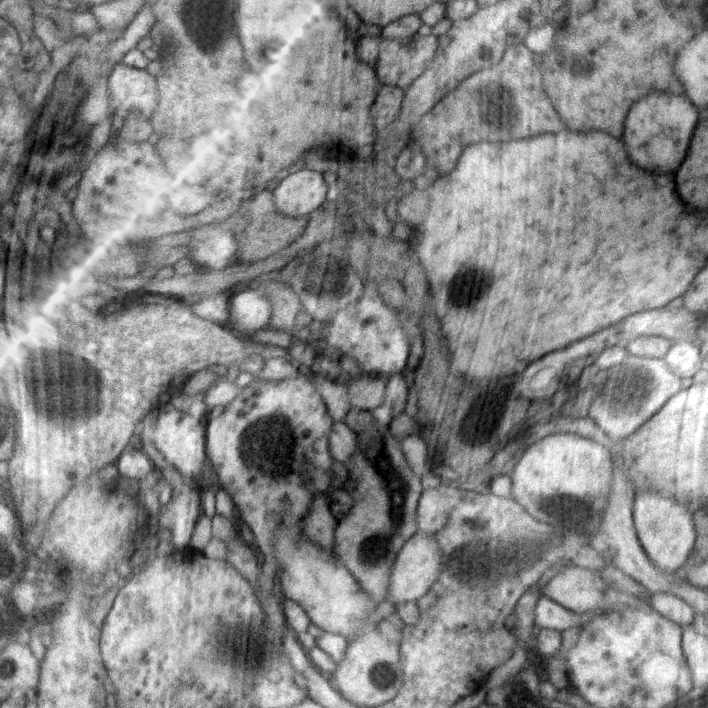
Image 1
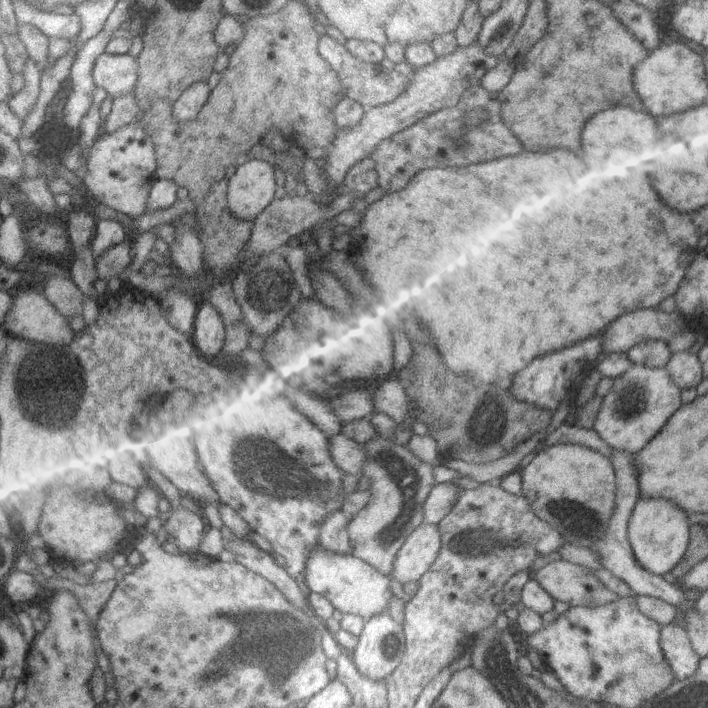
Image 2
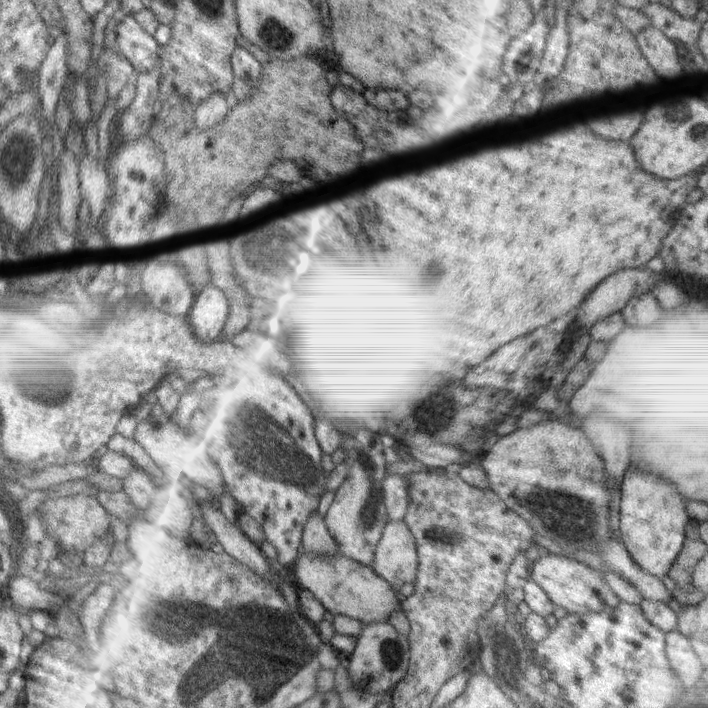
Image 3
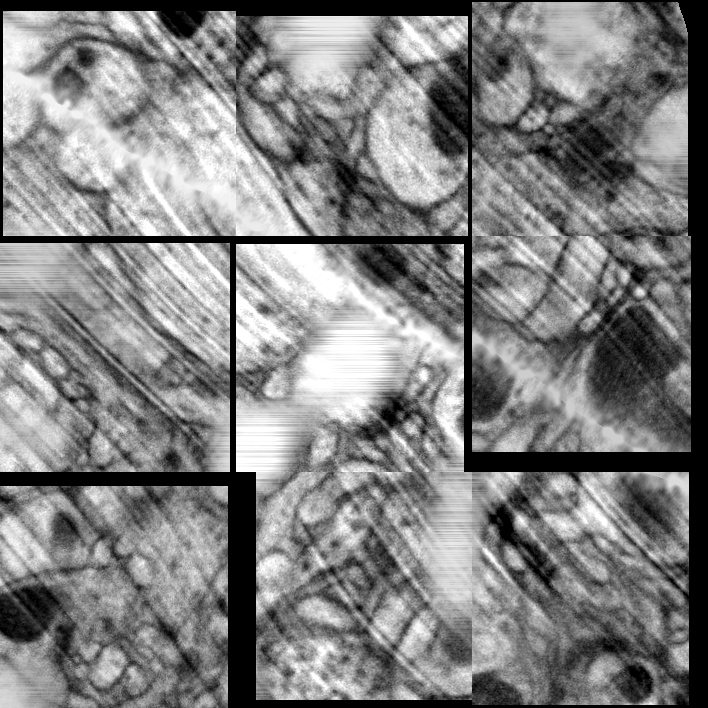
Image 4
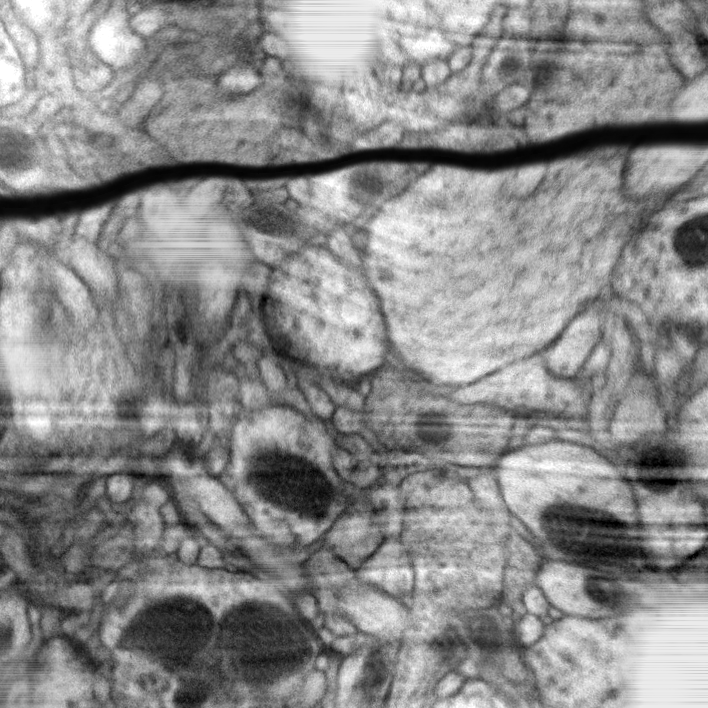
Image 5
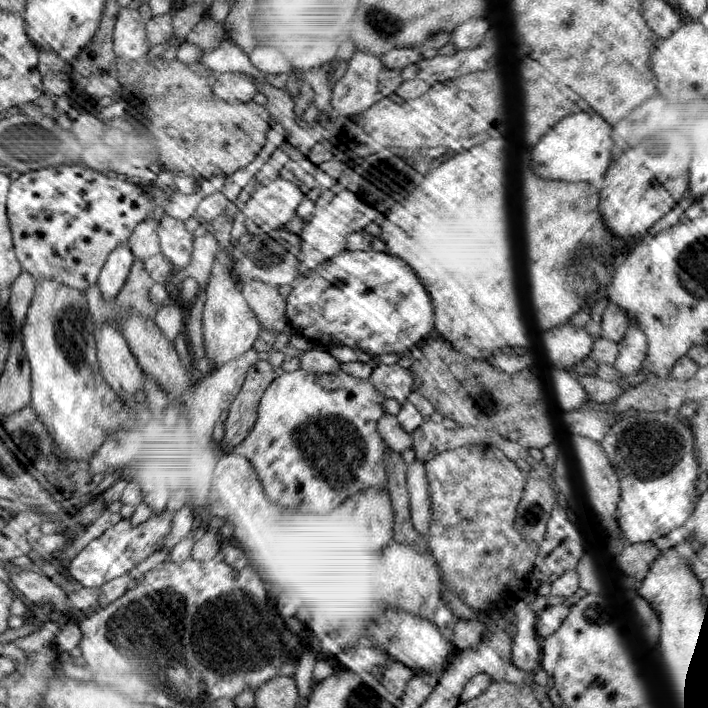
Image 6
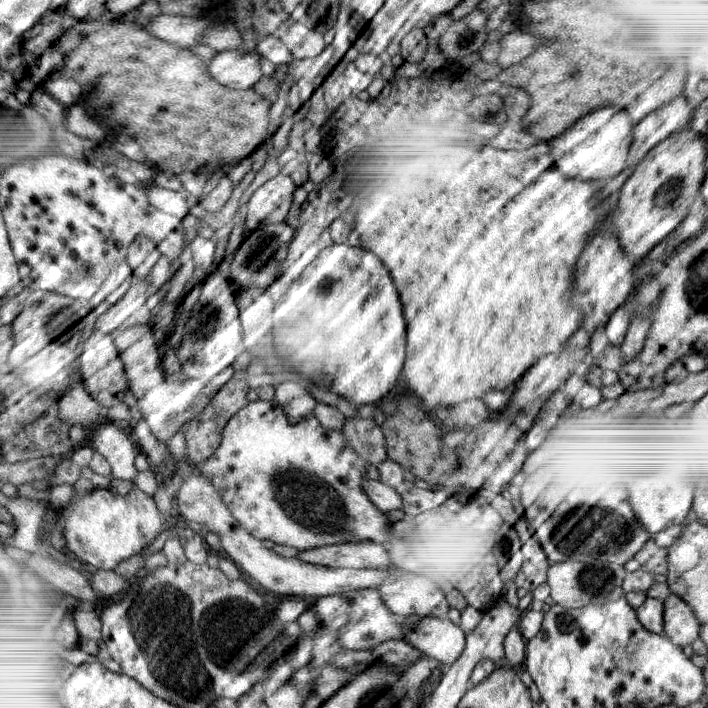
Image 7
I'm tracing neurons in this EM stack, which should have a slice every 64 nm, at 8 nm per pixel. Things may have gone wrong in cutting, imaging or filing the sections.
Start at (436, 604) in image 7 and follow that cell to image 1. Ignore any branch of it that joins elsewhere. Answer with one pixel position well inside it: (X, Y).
(419, 570)

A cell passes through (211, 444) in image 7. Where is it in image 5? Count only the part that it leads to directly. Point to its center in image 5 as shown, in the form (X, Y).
(223, 399)

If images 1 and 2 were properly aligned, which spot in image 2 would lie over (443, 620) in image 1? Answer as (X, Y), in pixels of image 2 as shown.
(439, 591)

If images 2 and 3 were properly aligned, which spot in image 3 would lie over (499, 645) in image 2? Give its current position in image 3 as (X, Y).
(512, 655)

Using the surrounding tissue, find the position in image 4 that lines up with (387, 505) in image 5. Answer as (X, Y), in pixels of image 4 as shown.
(479, 270)

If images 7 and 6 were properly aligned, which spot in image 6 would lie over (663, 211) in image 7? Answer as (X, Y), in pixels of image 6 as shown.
(649, 205)

